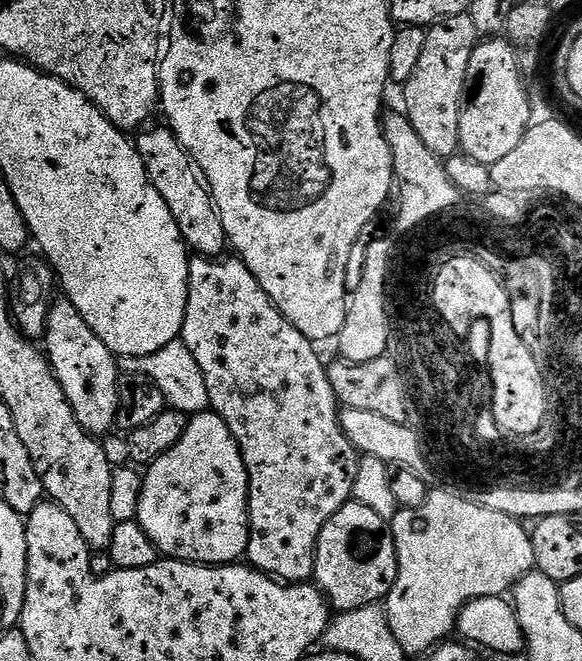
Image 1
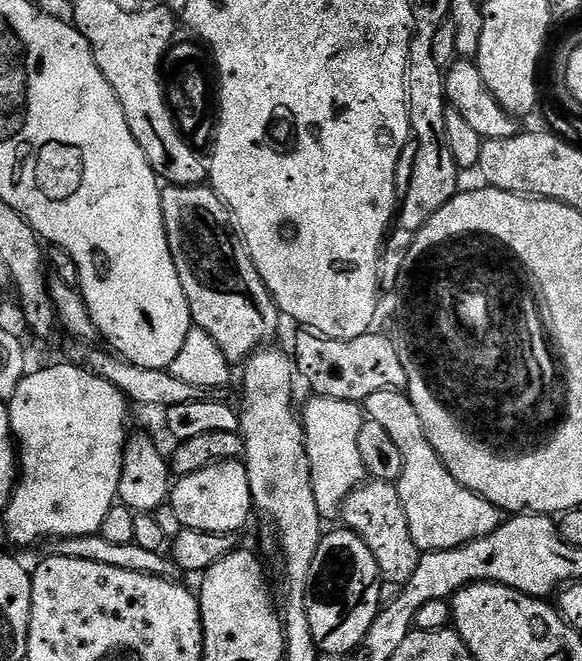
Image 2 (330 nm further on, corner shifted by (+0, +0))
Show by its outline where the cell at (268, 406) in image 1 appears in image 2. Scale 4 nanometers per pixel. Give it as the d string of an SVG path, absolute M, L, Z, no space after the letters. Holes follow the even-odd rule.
M173 184L165 187L160 197L170 254L190 306L193 325L218 342L218 350L229 362L243 361L271 341L268 339L275 334L282 313L244 247L232 213L208 186Z

